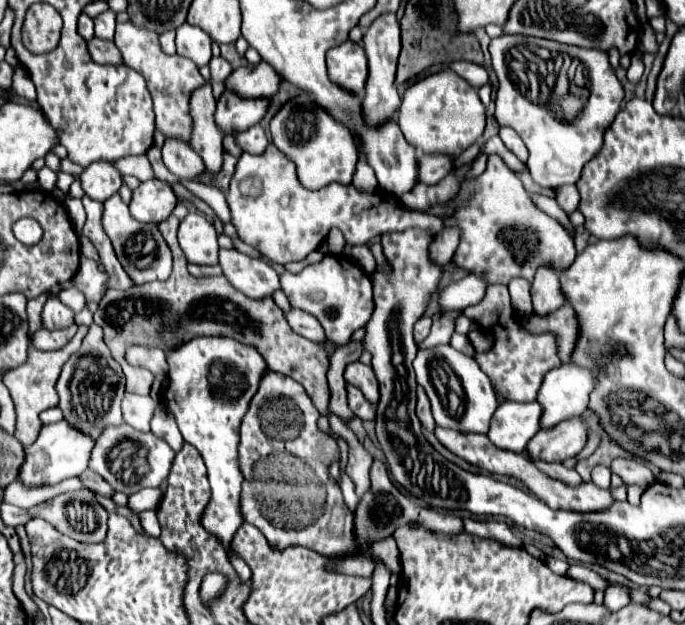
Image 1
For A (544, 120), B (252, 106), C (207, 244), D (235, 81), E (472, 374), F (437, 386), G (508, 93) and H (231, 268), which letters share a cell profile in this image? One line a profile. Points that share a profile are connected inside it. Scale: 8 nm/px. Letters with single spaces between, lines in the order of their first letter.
A G
B
C
D
E F
H

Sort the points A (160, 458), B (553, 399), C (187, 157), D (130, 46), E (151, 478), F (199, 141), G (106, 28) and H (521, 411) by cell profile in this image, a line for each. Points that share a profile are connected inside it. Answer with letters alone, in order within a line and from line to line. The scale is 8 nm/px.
A E
B
C
D
F
G
H

